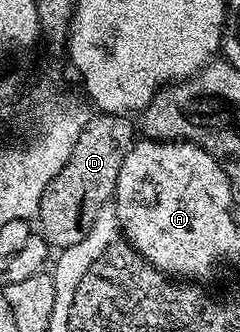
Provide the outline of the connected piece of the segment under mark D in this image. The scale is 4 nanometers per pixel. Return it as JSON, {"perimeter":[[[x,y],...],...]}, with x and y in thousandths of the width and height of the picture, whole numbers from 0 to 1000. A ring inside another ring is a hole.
{"perimeter":[[[421,337],[396,346],[333,398],[267,506],[238,518],[217,554],[183,566],[183,590],[167,590],[150,681],[175,690],[163,696],[183,726],[242,759],[350,723],[413,630],[471,593],[500,494],[517,494],[517,470],[533,470],[567,425],[567,380],[538,367],[538,352]]]}

